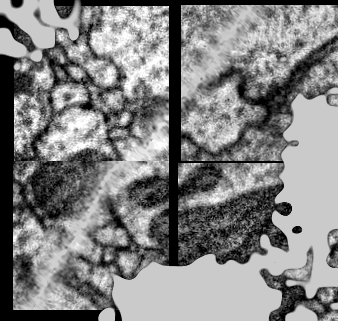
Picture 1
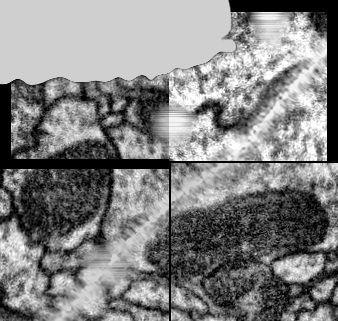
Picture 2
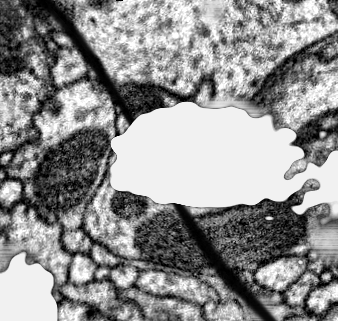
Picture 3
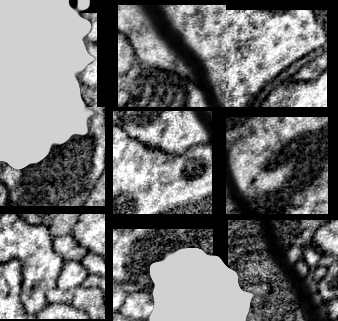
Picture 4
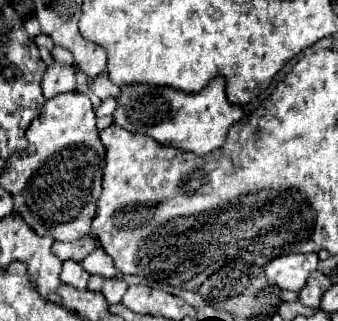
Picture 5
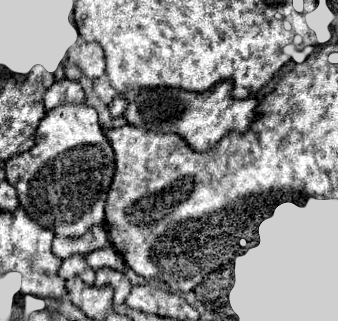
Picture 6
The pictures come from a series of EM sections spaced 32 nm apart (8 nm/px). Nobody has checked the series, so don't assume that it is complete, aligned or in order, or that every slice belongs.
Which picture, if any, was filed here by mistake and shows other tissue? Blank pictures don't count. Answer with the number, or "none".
none

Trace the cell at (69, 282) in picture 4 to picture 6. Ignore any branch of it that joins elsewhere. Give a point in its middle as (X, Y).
(75, 267)

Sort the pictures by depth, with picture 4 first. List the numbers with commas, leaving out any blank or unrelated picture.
4, 3, 5, 1, 2, 6

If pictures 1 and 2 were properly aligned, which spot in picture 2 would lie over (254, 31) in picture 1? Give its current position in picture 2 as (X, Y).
(224, 60)

